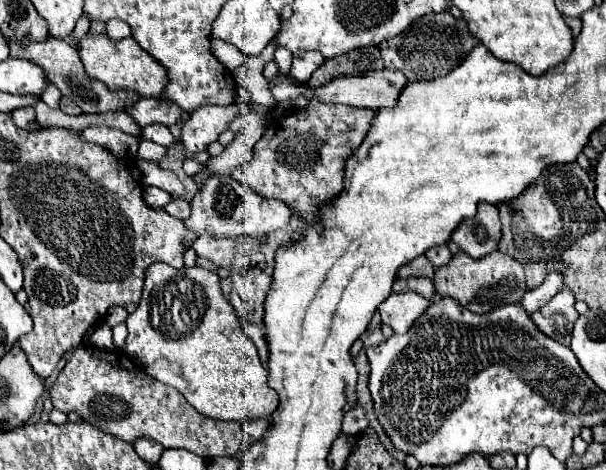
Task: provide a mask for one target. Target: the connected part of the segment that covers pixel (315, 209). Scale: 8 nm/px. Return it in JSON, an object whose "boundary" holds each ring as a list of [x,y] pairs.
{"boundary":[[[313,97],[307,107],[291,109],[273,119],[255,145],[253,157],[233,177],[265,199],[287,203],[305,225],[317,225],[321,221],[321,207],[343,191],[345,163],[367,137],[373,117],[375,111],[371,109],[323,103]]]}

